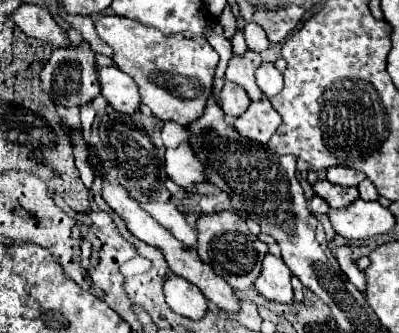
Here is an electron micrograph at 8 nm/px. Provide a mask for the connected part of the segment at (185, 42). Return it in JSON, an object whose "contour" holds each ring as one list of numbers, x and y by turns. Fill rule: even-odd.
{"contour":[[98,16,94,20,94,28,100,40,114,50,114,64,138,84,142,102,156,118,174,120,186,126,202,114,220,60,218,52,208,44,206,38,186,34,164,36,154,28,122,16]]}

